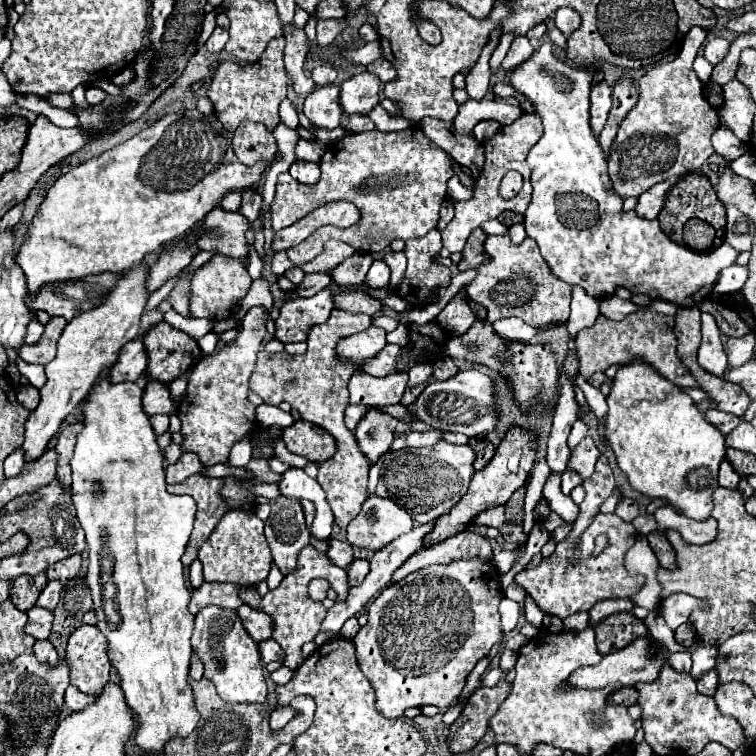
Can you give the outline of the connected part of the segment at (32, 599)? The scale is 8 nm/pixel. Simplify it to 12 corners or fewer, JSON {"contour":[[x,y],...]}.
{"contour":[[18,576],[10,590],[12,604],[24,612],[36,604],[48,578]]}

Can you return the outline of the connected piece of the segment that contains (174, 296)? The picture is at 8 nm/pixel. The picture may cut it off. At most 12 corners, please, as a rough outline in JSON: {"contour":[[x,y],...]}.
{"contour":[[190,276],[178,282],[168,300],[172,308],[182,316],[188,312],[188,282]]}

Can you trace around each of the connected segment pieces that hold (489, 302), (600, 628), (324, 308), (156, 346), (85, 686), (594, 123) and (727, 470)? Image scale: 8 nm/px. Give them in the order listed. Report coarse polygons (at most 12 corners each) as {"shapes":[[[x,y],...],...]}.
{"shapes":[[[484,244],[492,262],[466,286],[488,322],[540,328],[570,316],[570,286],[538,244]],[[632,612],[612,614],[594,626],[600,654],[650,636]],[[328,288],[288,300],[276,318],[274,338],[306,342],[312,326],[332,312]],[[164,320],[144,336],[146,378],[172,384],[202,358]],[[82,624],[64,658],[70,684],[92,696],[104,690],[106,636]],[[606,82],[592,86],[590,128],[598,136],[612,106]],[[728,460],[720,464],[720,486],[736,488],[740,476]]]}

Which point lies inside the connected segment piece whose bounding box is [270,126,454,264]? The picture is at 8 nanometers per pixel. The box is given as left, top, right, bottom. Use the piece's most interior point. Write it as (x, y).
(398, 180)

